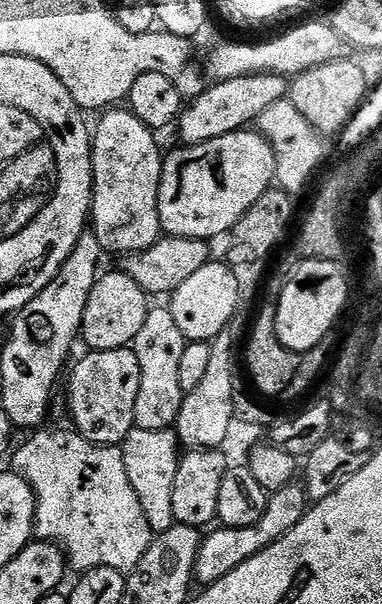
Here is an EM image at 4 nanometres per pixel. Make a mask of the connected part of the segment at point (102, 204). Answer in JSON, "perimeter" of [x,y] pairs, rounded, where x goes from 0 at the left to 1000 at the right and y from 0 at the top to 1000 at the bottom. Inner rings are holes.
{"perimeter":[[[280,182],[257,194],[257,199],[259,207],[251,212],[246,207],[238,227],[238,286],[243,288],[243,301],[238,303],[236,382],[246,384],[254,401],[264,401],[272,419],[312,417],[309,421],[351,421],[377,417],[382,411],[401,409],[421,394],[416,374],[416,303],[421,301],[421,288],[427,286],[429,253],[416,253],[416,238],[406,233],[408,220],[398,214],[385,212],[380,202],[369,202],[369,195],[351,192],[340,182]]]}

